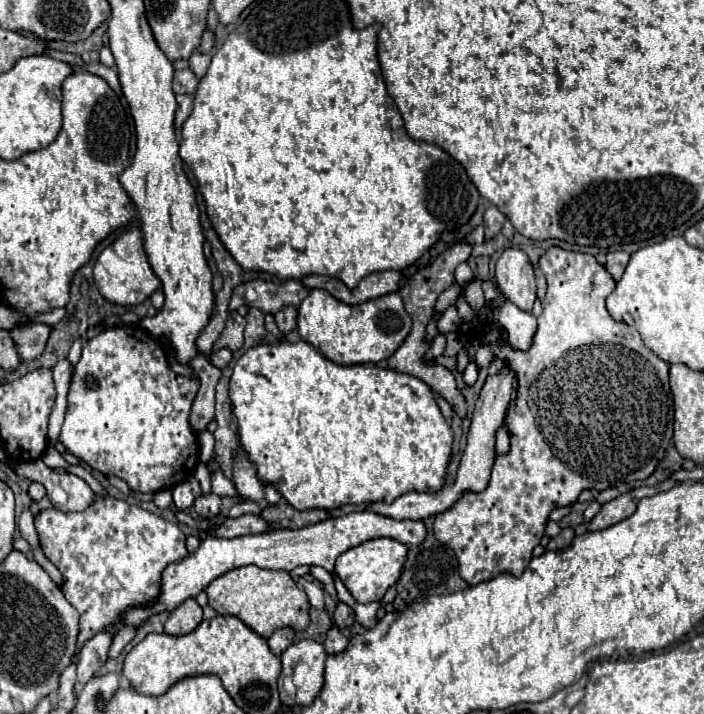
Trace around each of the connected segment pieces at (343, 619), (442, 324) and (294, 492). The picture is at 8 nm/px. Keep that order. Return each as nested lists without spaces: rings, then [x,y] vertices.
[[[338,602],[338,606],[336,606],[336,612],[334,612],[334,622],[336,622],[336,626],[338,626],[338,628],[352,626],[352,624],[354,624],[354,620],[356,620],[356,614],[354,614],[354,610],[352,610],[348,604],[344,604],[344,602]]]
[[[450,306],[450,308],[440,316],[436,328],[438,328],[440,334],[448,334],[448,332],[452,332],[452,330],[458,330],[460,324],[462,324],[462,320],[460,320],[460,316],[458,316],[458,312],[456,312],[456,306]]]
[[[300,340],[296,344],[278,342],[278,344],[256,344],[248,348],[236,362],[232,378],[230,378],[230,402],[232,412],[238,420],[238,438],[242,450],[248,454],[248,460],[254,462],[258,480],[262,484],[272,484],[284,500],[294,506],[296,510],[312,510],[312,508],[324,508],[334,510],[346,504],[370,504],[370,502],[394,502],[400,494],[406,492],[436,492],[444,484],[446,466],[452,452],[452,428],[446,424],[438,404],[434,402],[434,394],[430,392],[428,384],[424,384],[420,378],[402,374],[390,368],[380,366],[340,366],[322,356],[312,344]]]

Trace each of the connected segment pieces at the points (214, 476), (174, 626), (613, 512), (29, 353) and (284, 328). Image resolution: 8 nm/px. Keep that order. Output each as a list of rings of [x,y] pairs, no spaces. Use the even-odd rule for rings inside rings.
[[[214,470],[210,474],[210,480],[212,480],[212,492],[214,494],[218,494],[218,496],[238,496],[234,484],[220,470]]]
[[[194,598],[184,600],[176,610],[170,612],[168,620],[166,620],[166,634],[172,636],[182,636],[182,634],[190,634],[192,630],[196,630],[196,626],[202,622],[202,608],[198,606],[198,602]]]
[[[626,492],[626,494],[620,494],[618,498],[606,502],[600,512],[592,518],[592,522],[588,524],[588,530],[604,530],[608,526],[614,526],[622,520],[626,520],[628,516],[634,514],[636,510],[636,498],[632,496],[632,492]]]
[[[24,324],[24,326],[14,326],[10,330],[16,352],[26,362],[42,356],[48,334],[50,334],[50,326],[46,326],[46,324]]]
[[[286,306],[286,308],[282,308],[280,312],[276,312],[276,314],[274,314],[274,318],[276,318],[278,330],[280,330],[282,334],[288,334],[288,332],[292,332],[292,330],[296,328],[298,310],[296,310],[296,308],[290,308],[290,306]]]

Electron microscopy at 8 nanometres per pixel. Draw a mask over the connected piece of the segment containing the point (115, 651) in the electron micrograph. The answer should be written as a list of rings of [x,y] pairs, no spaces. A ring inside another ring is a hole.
[[[124,626],[122,630],[116,632],[116,638],[112,640],[112,646],[110,646],[110,652],[108,652],[108,658],[118,658],[120,652],[124,650],[124,646],[136,636],[136,630],[130,628],[130,626]]]

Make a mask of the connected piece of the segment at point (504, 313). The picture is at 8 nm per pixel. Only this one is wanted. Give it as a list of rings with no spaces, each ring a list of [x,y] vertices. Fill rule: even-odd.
[[[506,300],[500,306],[498,322],[500,322],[500,326],[506,328],[508,344],[512,348],[526,350],[530,346],[532,336],[536,332],[536,318],[530,312],[524,312],[524,310],[520,310],[518,306],[514,306],[512,302]]]

